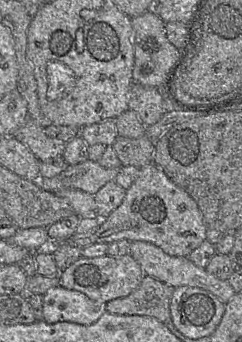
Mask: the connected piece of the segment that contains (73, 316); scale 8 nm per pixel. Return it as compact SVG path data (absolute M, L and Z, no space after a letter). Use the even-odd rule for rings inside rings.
M57 286L43 295L43 320L49 324L73 322L91 325L106 312L106 303L89 299L84 293Z

